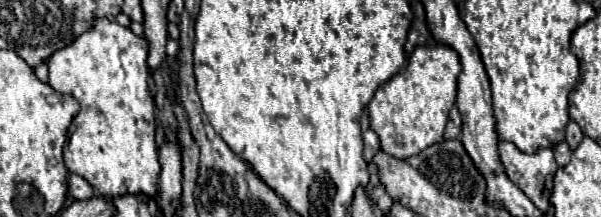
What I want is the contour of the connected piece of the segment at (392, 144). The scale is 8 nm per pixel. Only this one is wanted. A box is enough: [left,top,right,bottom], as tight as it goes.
[367,47,461,159]

